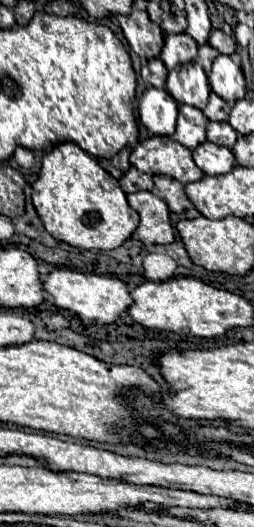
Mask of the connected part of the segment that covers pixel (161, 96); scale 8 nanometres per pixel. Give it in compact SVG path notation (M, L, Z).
M146 88L138 102L142 124L156 136L172 136L176 130L178 102L172 100L168 90Z

